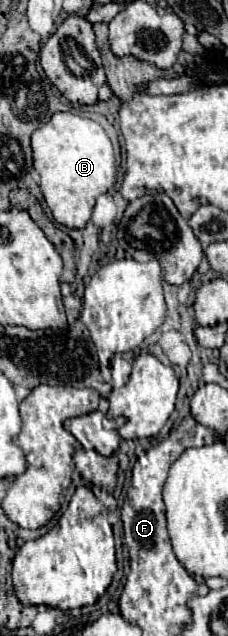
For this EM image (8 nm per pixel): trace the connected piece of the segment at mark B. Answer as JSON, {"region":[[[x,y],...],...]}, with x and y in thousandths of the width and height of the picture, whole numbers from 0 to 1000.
{"region":[[[246,176],[211,195],[140,211],[149,267],[175,277],[175,299],[254,352],[368,358],[395,346],[421,308],[474,302],[509,286],[491,223],[456,201],[316,176]]]}

